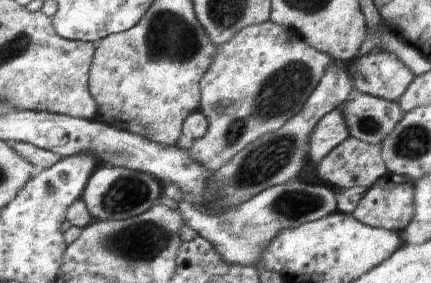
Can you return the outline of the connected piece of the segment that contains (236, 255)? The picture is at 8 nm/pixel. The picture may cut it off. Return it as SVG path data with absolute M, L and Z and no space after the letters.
M296 178L266 189L242 205L228 209L224 214L208 216L192 202L184 199L179 202L182 218L186 226L196 231L220 252L220 260L226 264L244 264L255 266L260 260L262 248L274 240L282 230L296 228L302 223L318 220L338 211L338 191L329 185L310 184Z

